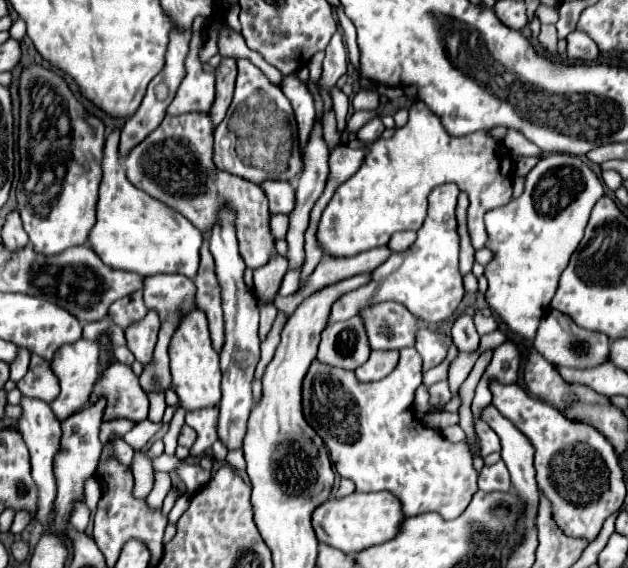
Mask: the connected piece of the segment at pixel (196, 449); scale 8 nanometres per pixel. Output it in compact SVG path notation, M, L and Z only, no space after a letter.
M218 405L204 407L198 411L188 411L186 423L198 433L198 439L196 439L194 447L190 449L190 455L198 457L206 449L210 449L212 443L218 439Z

